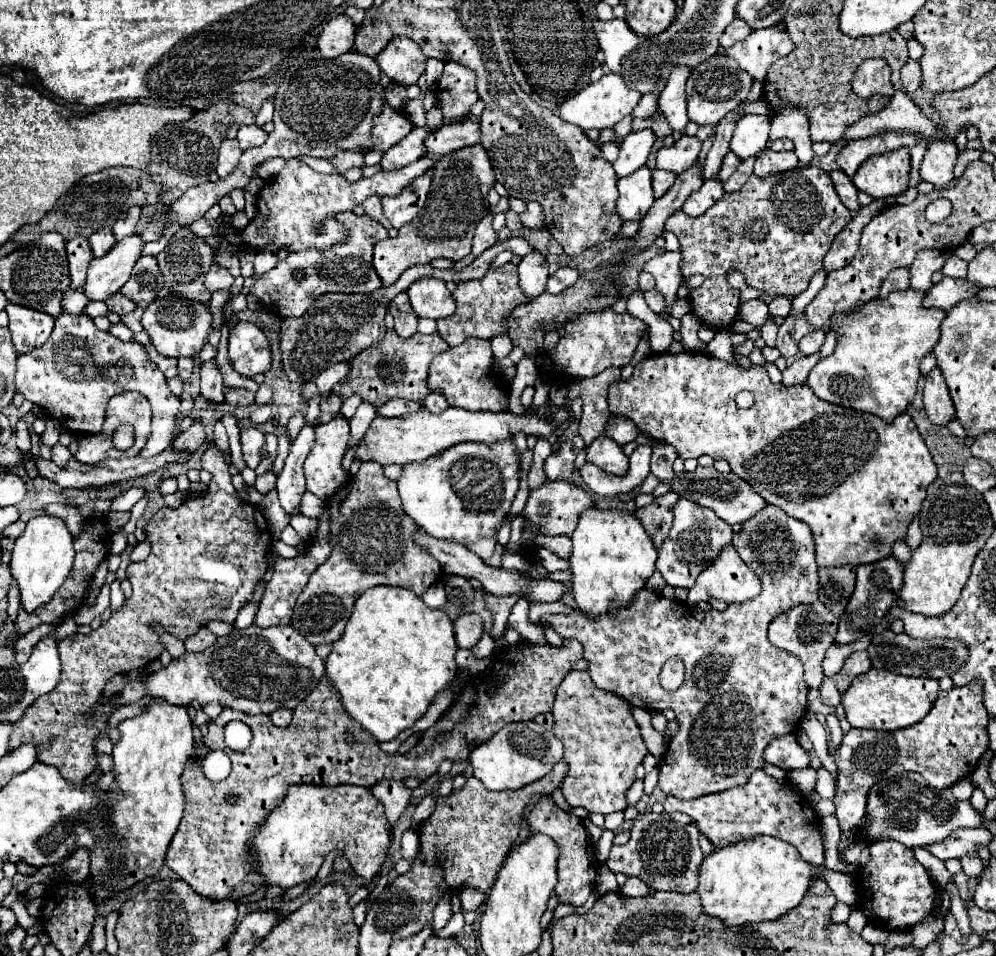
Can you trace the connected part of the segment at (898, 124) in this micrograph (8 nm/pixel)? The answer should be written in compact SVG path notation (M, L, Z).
M895 91L893 99L889 101L889 105L875 113L875 115L867 115L861 121L857 121L855 125L851 125L845 135L843 141L855 141L861 137L869 137L869 135L877 135L877 133L885 133L885 131L913 131L913 133L921 133L921 135L935 135L937 125L927 119L907 97L907 93L903 91Z

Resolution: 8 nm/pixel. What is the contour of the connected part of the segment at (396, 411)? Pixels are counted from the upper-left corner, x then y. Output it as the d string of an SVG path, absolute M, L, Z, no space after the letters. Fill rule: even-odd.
M389 399L387 403L383 403L379 409L377 409L377 415L383 415L383 417L399 417L399 415L407 415L407 413L413 413L417 411L421 405L415 403L415 401L409 401L409 399Z

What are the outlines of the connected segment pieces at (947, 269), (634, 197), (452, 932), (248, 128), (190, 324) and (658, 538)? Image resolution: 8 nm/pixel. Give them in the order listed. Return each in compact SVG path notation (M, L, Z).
M951 255L949 259L947 259L947 263L943 265L943 275L947 275L947 277L961 277L961 279L965 279L967 277L967 261L963 261L963 259L959 259L957 255Z
M647 165L639 167L639 171L627 175L625 179L617 179L619 201L617 211L621 219L641 219L653 205L653 187L651 187L651 169Z
M453 913L453 917L449 919L449 923L437 933L437 937L457 937L465 927L465 919L463 913Z
M243 125L237 133L237 141L241 149L251 149L251 147L261 147L267 139L267 133L257 127L257 125Z
M169 295L163 299L155 299L143 315L143 327L151 337L155 349L161 355L169 357L195 357L205 345L213 331L213 315L209 305L193 303L193 299Z
M671 491L671 493L665 493L661 497L657 497L651 505L635 511L637 519L641 519L641 523L645 523L649 527L657 547L663 543L663 539L667 537L667 533L671 529L671 523L673 523L671 509L673 509L677 499L679 499L679 495Z

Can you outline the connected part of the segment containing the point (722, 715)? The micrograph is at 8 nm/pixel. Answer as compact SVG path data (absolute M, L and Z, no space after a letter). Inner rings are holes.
M767 505L763 511L759 511L755 517L751 517L749 521L743 523L743 529L733 535L733 547L735 551L739 553L739 557L761 577L761 583L763 583L763 591L751 599L751 601L745 601L745 603L731 603L725 611L709 611L705 621L697 621L695 617L690 613L690 609L686 605L675 605L675 619L673 619L673 601L671 599L665 599L661 595L655 595L655 591L649 591L649 589L643 589L639 591L639 595L635 595L633 603L627 605L627 607L619 607L615 611L607 611L607 615L599 615L599 619L587 619L587 615L583 615L583 611L573 611L569 615L543 615L541 617L541 623L549 623L561 637L575 637L577 641L583 643L583 649L585 649L585 659L589 661L589 673L591 673L591 679L593 683L599 687L599 689L605 689L605 691L613 691L617 695L623 695L629 703L633 703L635 707L643 707L643 709L651 709L651 711L663 711L663 709L673 709L677 713L677 719L679 719L679 733L671 739L669 743L669 749L667 749L667 755L663 757L663 763L659 767L659 787L663 789L663 793L671 795L671 797L677 797L681 801L687 801L687 799L697 799L701 795L709 795L709 793L717 793L717 791L725 791L725 789L731 789L731 787L737 787L737 785L745 785L747 779L751 777L751 773L755 769L761 769L763 767L763 749L767 747L769 741L773 741L773 737L779 737L779 735L787 735L787 733L793 733L801 721L801 717L805 715L805 705L807 705L807 687L805 687L805 681L803 681L803 665L799 663L799 659L795 659L793 655L789 655L787 651L783 649L777 649L769 643L767 639L767 627L769 623L781 615L783 611L789 611L791 607L795 605L811 605L819 599L817 595L817 583L819 583L819 577L817 577L817 561L815 561L815 547L813 547L813 537L811 537L811 529L807 525L803 525L801 521L797 519L791 519L783 509L775 507L775 505ZM667 657L681 657L683 663L685 663L685 681L683 685L677 689L677 691L665 691L661 685L659 685L659 671L661 671L661 663L665 663Z

